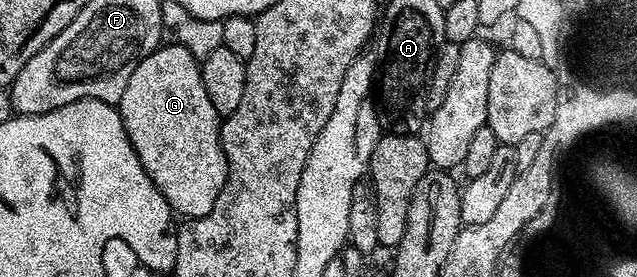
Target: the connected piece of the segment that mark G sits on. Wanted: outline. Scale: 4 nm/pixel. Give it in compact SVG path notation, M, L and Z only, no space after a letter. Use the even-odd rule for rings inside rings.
M167 44L158 46L154 52L147 54L147 58L137 63L135 74L131 74L131 82L127 82L127 90L123 90L119 111L125 120L127 138L139 162L143 162L143 170L147 170L151 182L155 182L178 217L189 216L188 219L194 221L206 216L221 198L225 180L229 177L229 164L221 148L221 120L215 106L211 106L211 98L207 98L207 86L203 86L200 63L191 50L182 44Z

